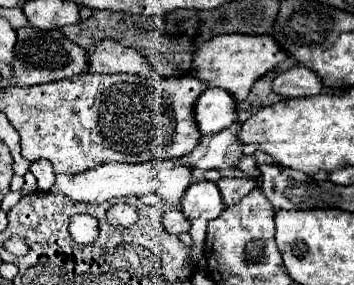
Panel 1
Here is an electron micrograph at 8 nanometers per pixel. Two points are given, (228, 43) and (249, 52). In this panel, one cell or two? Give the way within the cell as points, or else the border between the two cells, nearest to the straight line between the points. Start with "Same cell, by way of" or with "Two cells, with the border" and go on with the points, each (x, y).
Same cell, by way of (241, 40)

